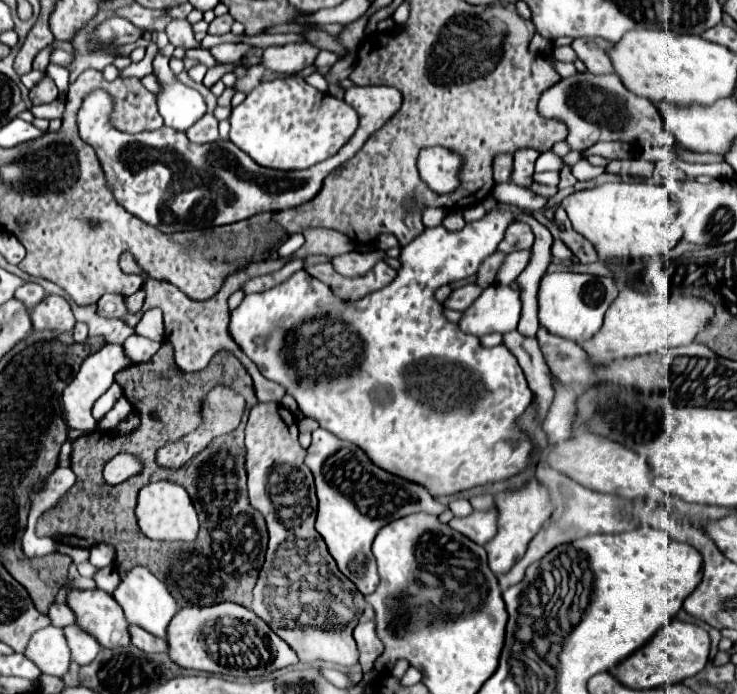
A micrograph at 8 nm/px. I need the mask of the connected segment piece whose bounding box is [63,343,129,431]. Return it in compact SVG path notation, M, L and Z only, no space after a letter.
M113 343L105 345L101 351L89 355L83 361L79 373L75 375L75 379L63 391L63 409L65 409L65 415L67 415L67 425L71 429L91 431L95 427L95 417L91 415L93 403L111 387L111 383L115 381L115 373L121 371L121 369L125 369L125 367L129 367L127 355L125 355L125 351L123 351L121 345L113 345Z

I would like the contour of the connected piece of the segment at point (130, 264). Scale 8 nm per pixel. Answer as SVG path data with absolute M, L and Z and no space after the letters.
M123 253L123 255L121 255L121 261L119 261L119 265L121 265L123 272L127 274L141 275L141 273L143 273L141 269L137 269L137 261L133 259L133 255L131 255L131 253Z

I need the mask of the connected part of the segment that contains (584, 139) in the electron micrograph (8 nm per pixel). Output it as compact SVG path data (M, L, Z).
M589 71L561 79L541 95L537 111L545 119L567 125L567 143L571 151L587 149L599 141L625 141L629 145L655 145L665 131L657 105L633 95L617 75L593 75Z

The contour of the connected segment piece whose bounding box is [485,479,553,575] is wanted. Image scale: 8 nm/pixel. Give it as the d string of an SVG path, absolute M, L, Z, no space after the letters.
M535 479L529 481L529 485L521 491L505 491L495 497L495 507L497 507L497 533L495 537L485 543L487 555L489 555L489 567L495 575L507 573L519 559L525 555L529 541L537 535L537 531L543 527L545 519L551 515L551 499L549 491L541 487Z

